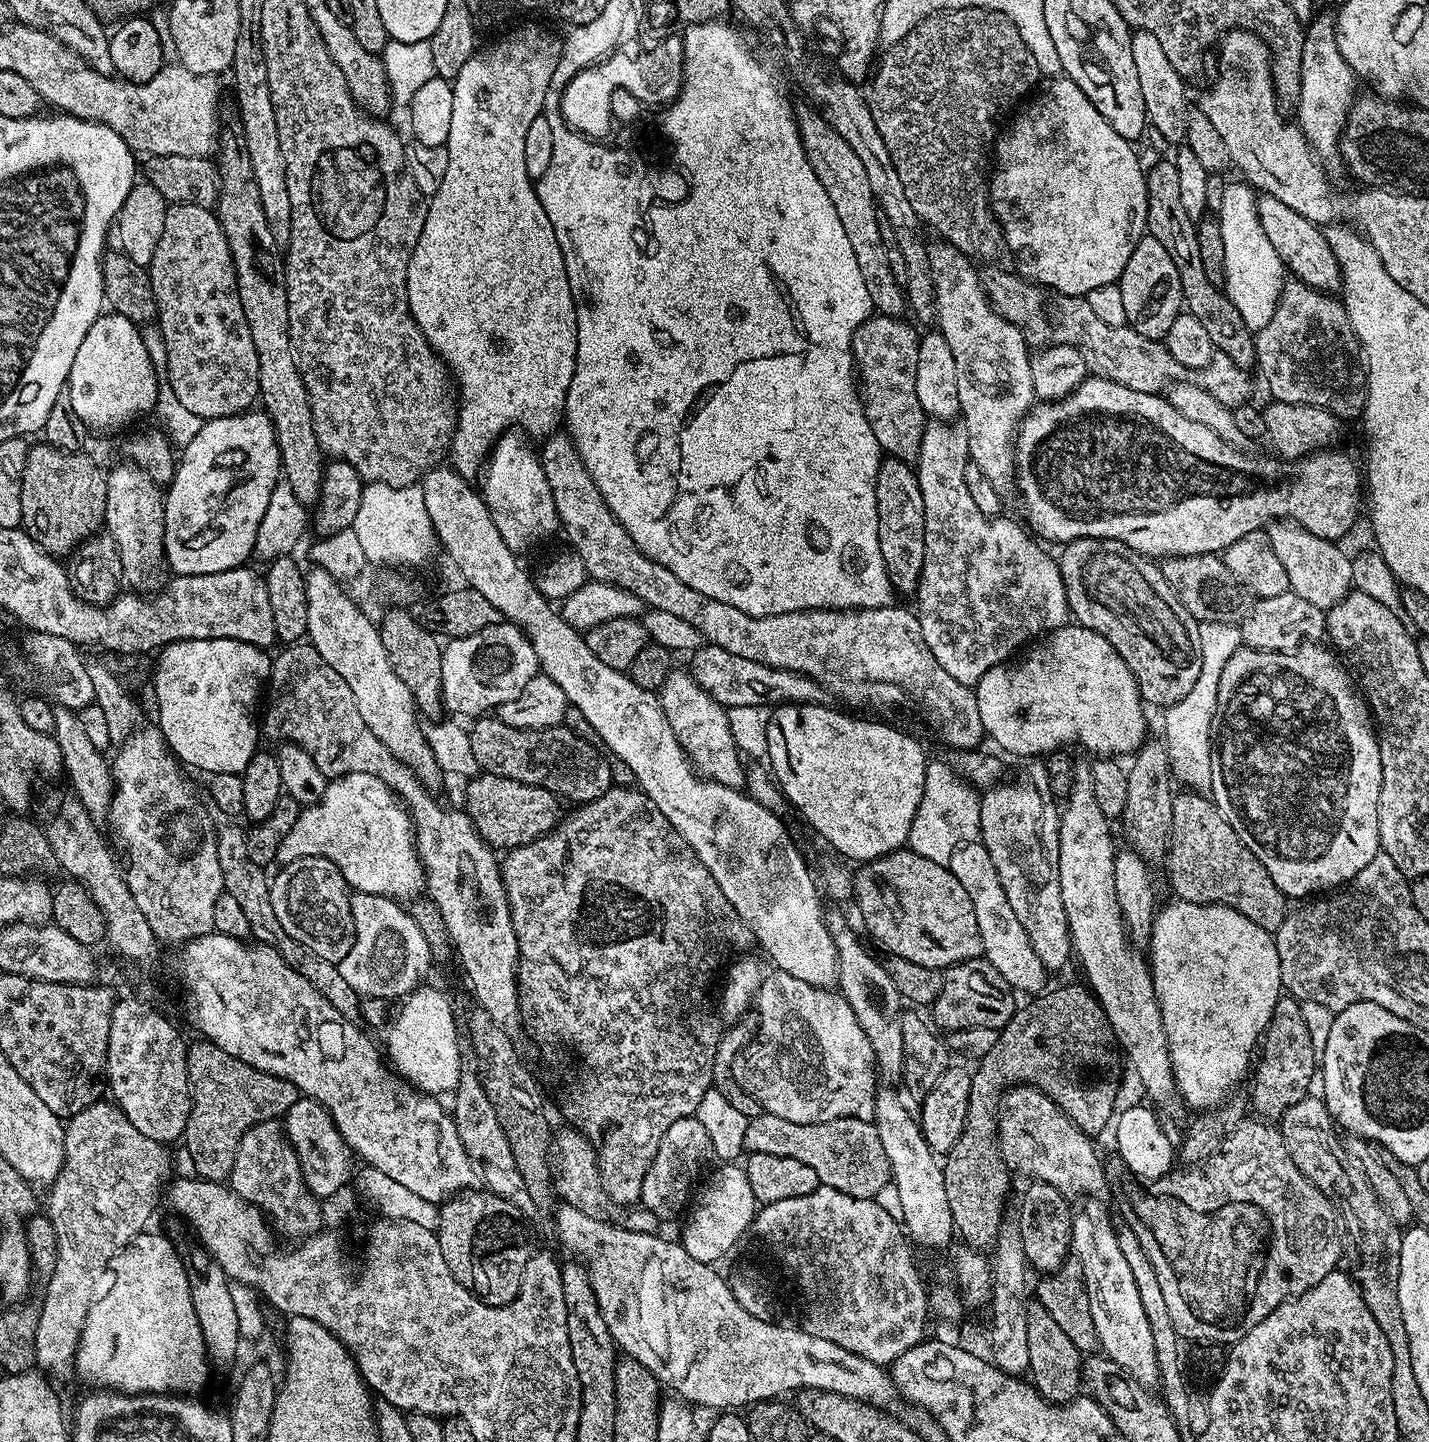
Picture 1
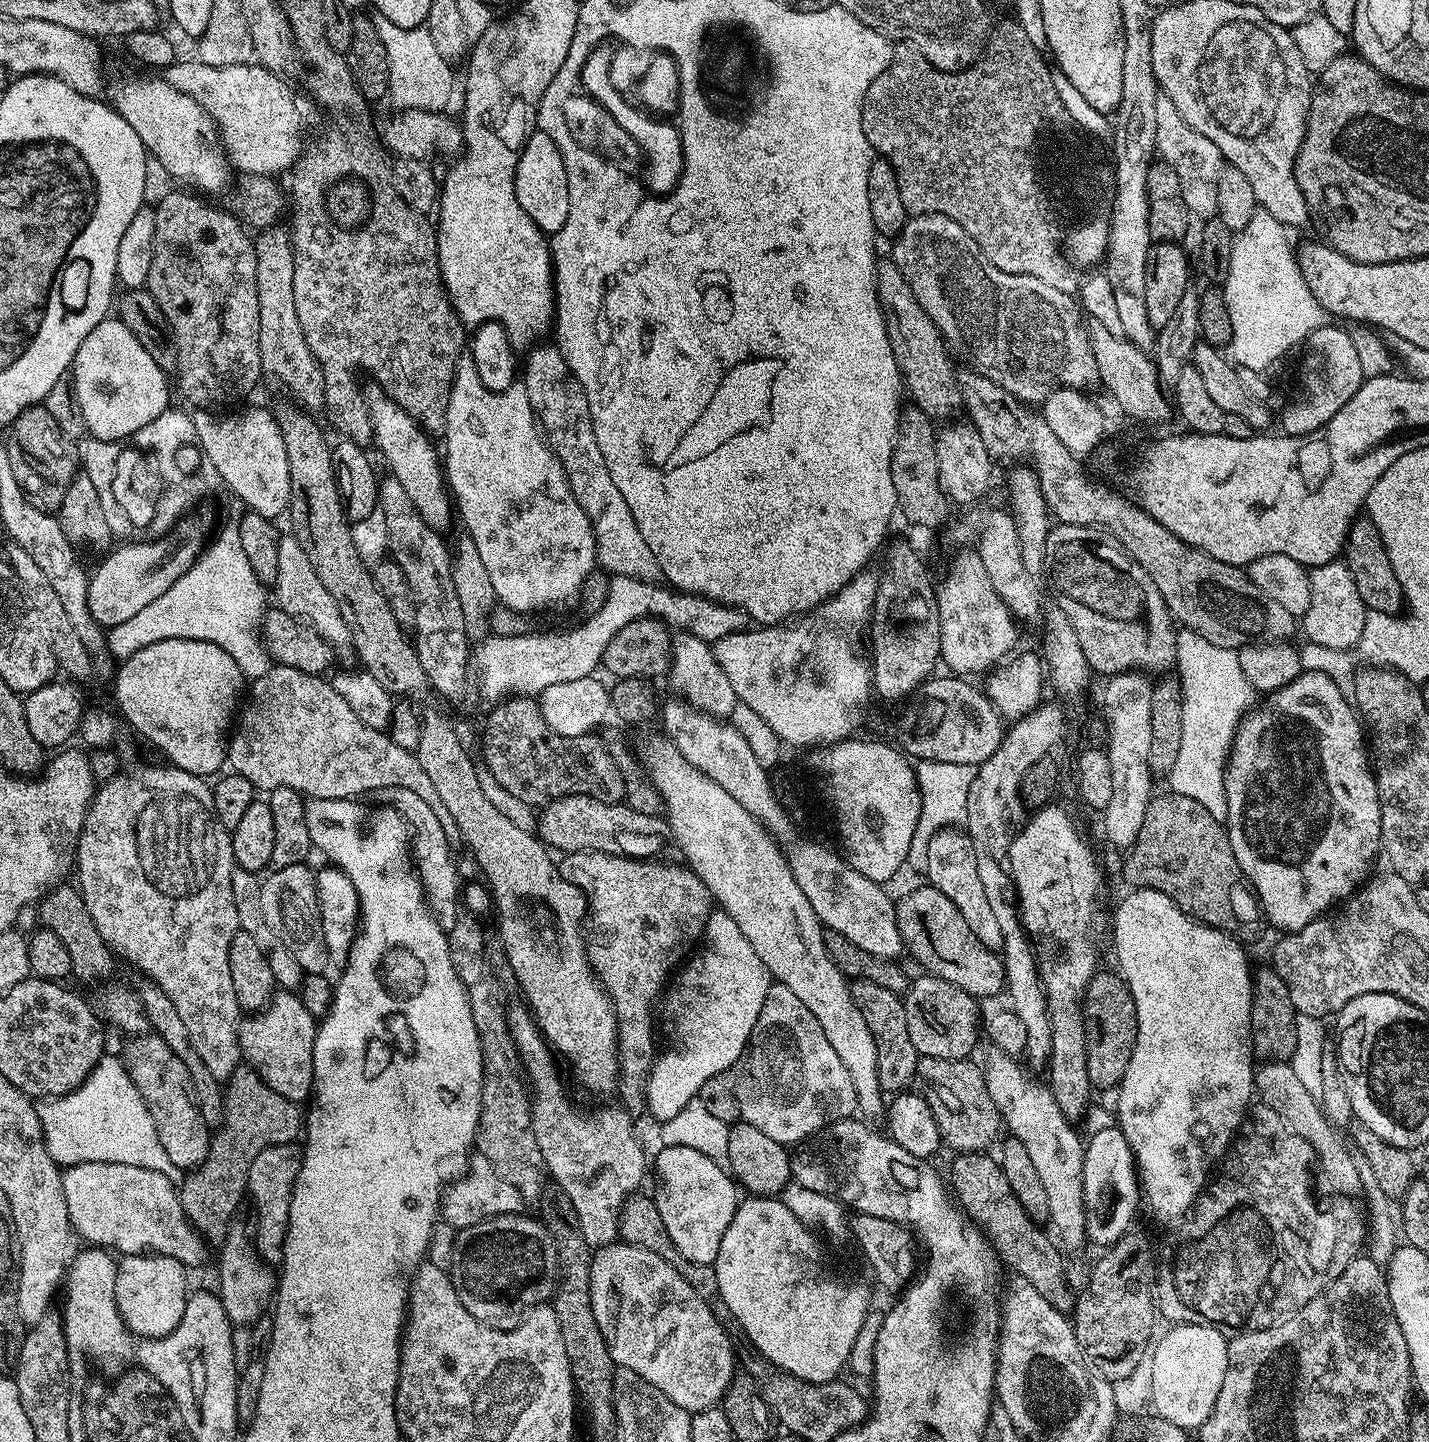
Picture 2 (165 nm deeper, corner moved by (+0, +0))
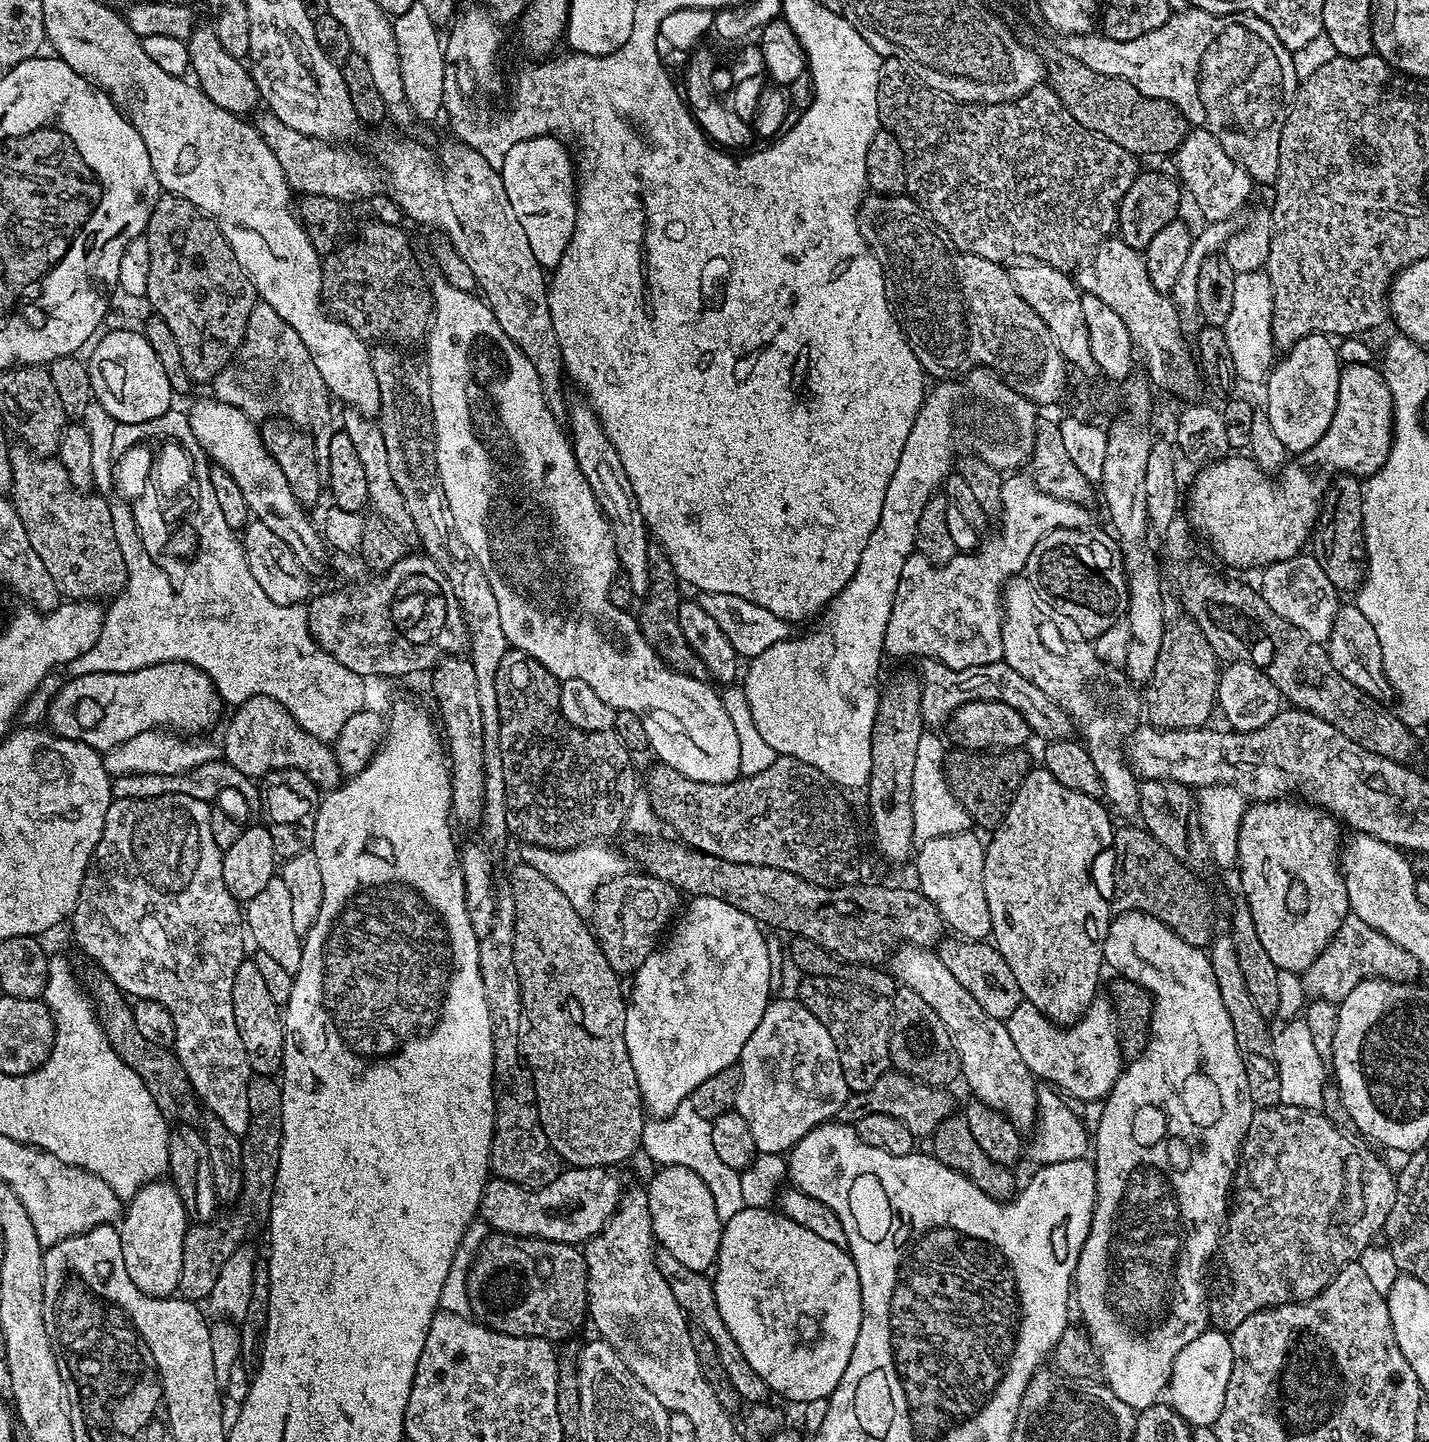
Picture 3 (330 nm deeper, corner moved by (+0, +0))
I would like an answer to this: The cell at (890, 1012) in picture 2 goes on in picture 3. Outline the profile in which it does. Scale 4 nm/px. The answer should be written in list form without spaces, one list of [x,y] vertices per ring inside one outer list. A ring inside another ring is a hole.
[[[806,976],[799,982],[801,983],[800,993],[798,993],[800,1004],[806,1006],[806,1010],[810,1010],[810,1014],[814,1014],[818,1018],[818,1022],[822,1022],[822,1026],[826,1026],[826,1030],[830,1030],[830,1038],[834,1038],[834,1046],[838,1050],[838,1062],[842,1062],[842,1078],[846,1078],[846,1086],[848,1087],[849,1093],[870,1090],[870,1086],[874,1086],[874,1082],[878,1082],[878,1078],[882,1078],[882,1074],[886,1074],[890,1071],[890,1026],[892,1025],[891,999],[887,996],[872,996],[869,992],[861,990],[861,988],[855,988],[853,984],[847,984],[845,980]]]

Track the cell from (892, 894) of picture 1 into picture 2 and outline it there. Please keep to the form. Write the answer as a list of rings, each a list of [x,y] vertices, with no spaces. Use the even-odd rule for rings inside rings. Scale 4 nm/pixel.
[[[931,886],[916,888],[895,901],[898,934],[907,955],[921,964],[925,973],[942,978],[977,998],[996,996],[1005,991],[1004,961],[993,949],[978,942],[970,922],[958,914],[958,906]]]

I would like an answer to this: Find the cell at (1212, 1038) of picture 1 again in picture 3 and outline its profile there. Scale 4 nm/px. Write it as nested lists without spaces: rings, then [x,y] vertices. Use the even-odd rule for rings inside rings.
[[[1121,912],[1108,925],[1108,933],[1106,934],[1106,942],[1104,943],[1104,962],[1110,969],[1116,971],[1117,977],[1129,980],[1130,982],[1138,982],[1138,986],[1142,986],[1152,994],[1152,1033],[1148,1039],[1147,1046],[1142,1050],[1142,1054],[1137,1060],[1127,1061],[1123,1073],[1118,1078],[1118,1082],[1114,1082],[1112,1089],[1108,1091],[1107,1096],[1102,1101],[1104,1109],[1100,1112],[1100,1121],[1096,1124],[1096,1134],[1094,1130],[1094,1163],[1096,1165],[1096,1179],[1094,1181],[1094,1212],[1092,1213],[1092,1221],[1090,1222],[1090,1234],[1086,1234],[1086,1242],[1082,1246],[1082,1254],[1078,1258],[1078,1266],[1074,1277],[1074,1308],[1080,1311],[1080,1316],[1084,1319],[1082,1323],[1083,1331],[1087,1332],[1092,1347],[1096,1349],[1098,1357],[1098,1368],[1104,1376],[1103,1383],[1108,1385],[1108,1389],[1118,1398],[1122,1398],[1122,1402],[1126,1402],[1134,1410],[1141,1408],[1149,1408],[1150,1405],[1157,1403],[1165,1395],[1168,1380],[1172,1377],[1172,1367],[1174,1366],[1174,1358],[1178,1358],[1178,1354],[1182,1354],[1182,1350],[1186,1346],[1190,1346],[1190,1342],[1194,1342],[1194,1338],[1198,1338],[1202,1333],[1209,1331],[1210,1321],[1208,1318],[1208,1298],[1210,1295],[1209,1285],[1204,1285],[1204,1271],[1208,1268],[1208,1259],[1212,1256],[1212,1251],[1219,1249],[1222,1244],[1222,1229],[1226,1224],[1226,1217],[1230,1211],[1230,1174],[1235,1173],[1238,1167],[1238,1151],[1244,1146],[1246,1138],[1246,1130],[1250,1126],[1250,1118],[1254,1111],[1254,1105],[1250,1098],[1250,1086],[1246,1086],[1246,1066],[1242,1066],[1242,1054],[1238,1054],[1238,1042],[1234,1042],[1234,1025],[1230,1022],[1230,1014],[1226,1010],[1226,1005],[1222,1002],[1222,994],[1218,992],[1218,982],[1214,980],[1214,970],[1208,961],[1208,953],[1205,949],[1195,948],[1186,942],[1182,942],[1178,938],[1178,934],[1174,934],[1174,930],[1170,930],[1162,923],[1161,920],[1146,914],[1145,912]]]

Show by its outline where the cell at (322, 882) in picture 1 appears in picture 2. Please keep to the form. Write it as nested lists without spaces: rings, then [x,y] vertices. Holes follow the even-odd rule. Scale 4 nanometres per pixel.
[[[302,863],[269,871],[260,885],[260,905],[262,918],[266,918],[266,926],[270,926],[274,934],[278,934],[286,950],[294,954],[294,962],[298,962],[302,971],[305,974],[323,973],[327,964],[330,964],[330,957],[320,925],[316,872],[308,867],[307,863]]]

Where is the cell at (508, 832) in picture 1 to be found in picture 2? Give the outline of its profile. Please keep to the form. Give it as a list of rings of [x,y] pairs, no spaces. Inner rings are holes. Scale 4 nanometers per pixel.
[[[563,796],[543,805],[538,816],[538,835],[549,849],[560,851],[560,854],[605,852],[611,856],[629,856],[632,860],[652,860],[670,844],[670,829],[663,815],[640,814],[625,802],[607,804],[593,796]]]

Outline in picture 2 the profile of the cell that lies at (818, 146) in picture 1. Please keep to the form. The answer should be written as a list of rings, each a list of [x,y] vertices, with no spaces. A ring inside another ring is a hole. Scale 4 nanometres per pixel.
[[[884,258],[876,266],[876,293],[880,309],[886,322],[886,334],[890,338],[890,350],[894,350],[894,358],[900,367],[903,387],[912,395],[911,400],[915,407],[921,408],[933,422],[946,422],[953,416],[954,412],[960,412],[962,405],[960,403],[960,387],[956,381],[957,369],[952,368],[952,360],[948,357],[948,348],[944,345],[941,329],[930,318],[930,314],[920,303],[918,298],[914,298],[914,290],[910,290],[910,282],[898,270],[898,266],[893,264],[891,259]]]

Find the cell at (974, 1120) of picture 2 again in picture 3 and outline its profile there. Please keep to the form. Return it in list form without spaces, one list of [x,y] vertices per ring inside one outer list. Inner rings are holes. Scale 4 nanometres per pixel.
[[[890,1070],[870,1086],[865,1092],[853,1092],[842,1106],[839,1119],[844,1122],[855,1122],[864,1117],[864,1113],[890,1114],[890,1118],[898,1118],[898,1122],[906,1122],[906,1130],[917,1138],[928,1138],[947,1116],[953,1115],[952,1100],[945,1089],[940,1086],[922,1084],[902,1072]]]

